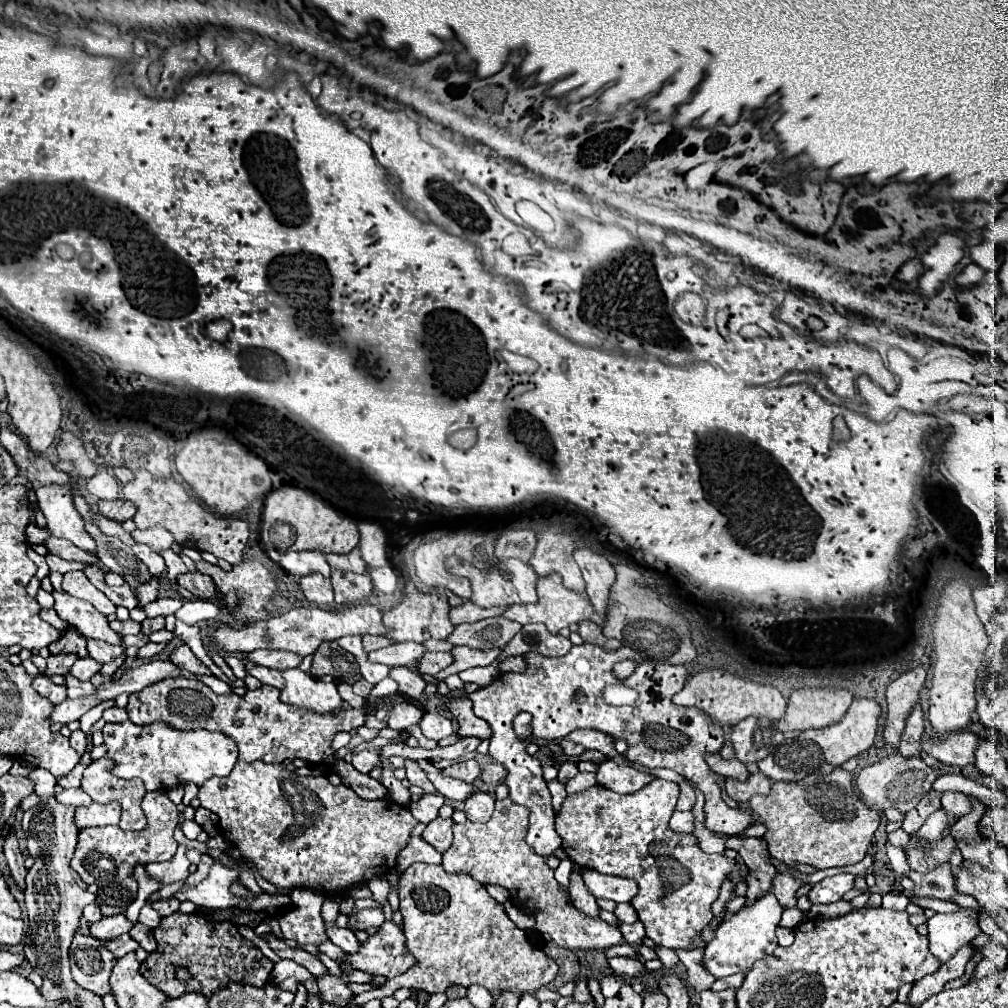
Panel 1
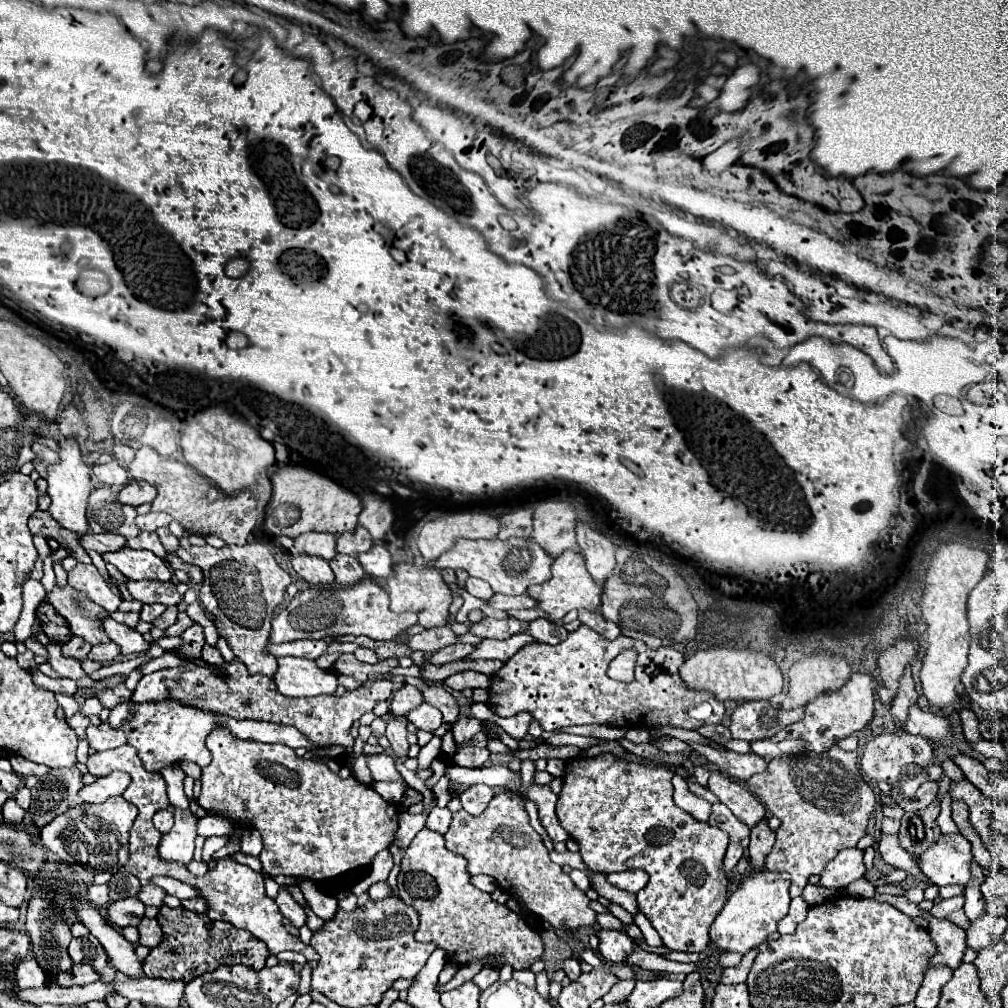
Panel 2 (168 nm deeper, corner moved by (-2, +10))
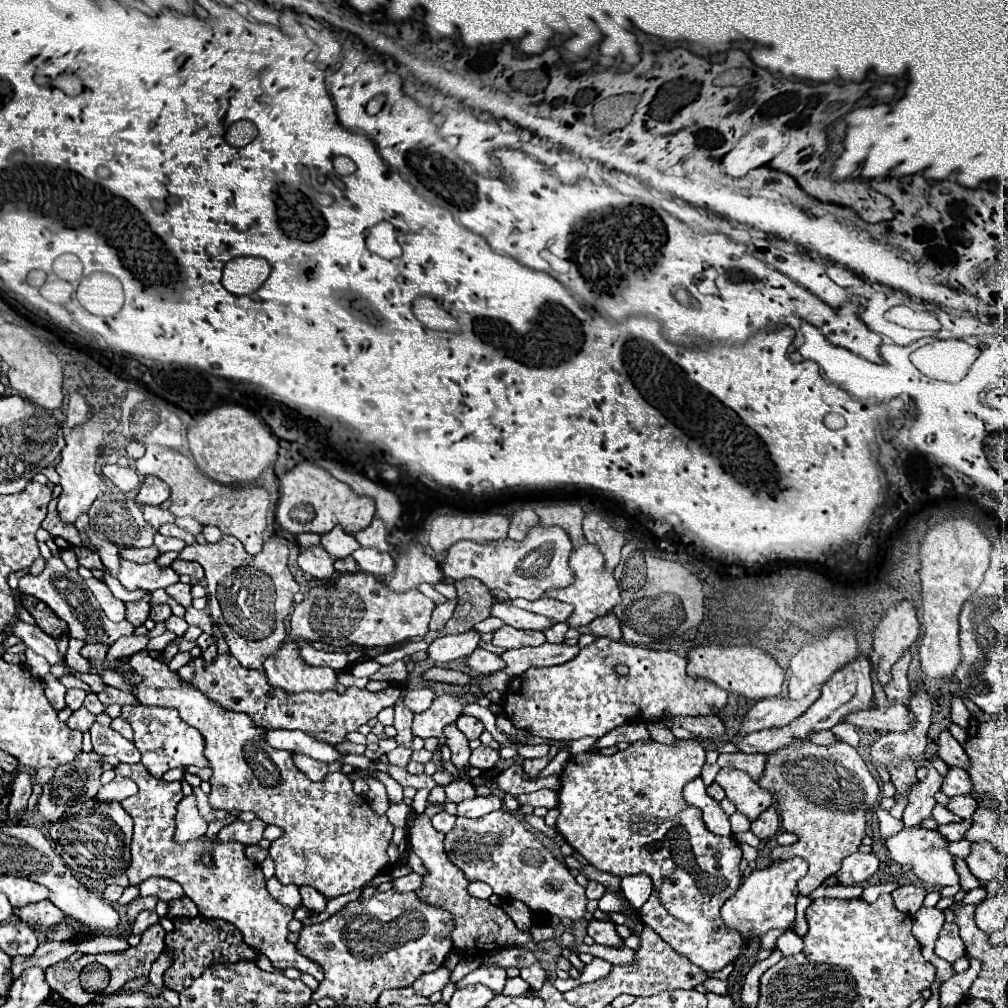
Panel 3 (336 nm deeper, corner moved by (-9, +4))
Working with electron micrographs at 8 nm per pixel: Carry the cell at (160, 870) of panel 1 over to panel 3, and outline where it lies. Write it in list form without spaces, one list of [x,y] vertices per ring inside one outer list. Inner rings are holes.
[[[189,795],[189,797],[181,799],[181,803],[177,807],[175,821],[177,821],[175,841],[181,843],[181,845],[207,833],[207,821],[197,811],[197,799],[195,799],[195,795]]]

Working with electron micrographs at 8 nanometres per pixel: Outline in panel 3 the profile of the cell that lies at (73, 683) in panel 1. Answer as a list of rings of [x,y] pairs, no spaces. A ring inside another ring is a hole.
[[[23,621],[13,623],[13,635],[19,637],[29,649],[33,649],[37,655],[45,657],[51,665],[63,663],[57,651],[57,643],[53,637],[47,637],[43,631],[39,631],[37,625],[27,625]]]

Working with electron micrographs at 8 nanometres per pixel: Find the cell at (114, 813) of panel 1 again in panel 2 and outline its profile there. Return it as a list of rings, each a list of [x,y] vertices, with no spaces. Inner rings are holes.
[[[116,771],[116,773],[110,773],[108,777],[96,779],[92,785],[82,787],[80,797],[82,797],[84,803],[98,805],[98,803],[104,803],[110,797],[122,795],[124,789],[128,787],[128,783],[130,783],[130,777],[122,771]]]

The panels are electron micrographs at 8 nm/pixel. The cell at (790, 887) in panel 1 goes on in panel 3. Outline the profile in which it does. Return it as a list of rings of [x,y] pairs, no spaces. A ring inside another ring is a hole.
[[[811,741],[795,743],[785,749],[777,749],[775,753],[767,755],[765,771],[761,779],[757,781],[763,789],[769,789],[777,793],[777,813],[781,815],[781,823],[785,831],[795,833],[799,841],[789,847],[777,847],[773,849],[773,859],[787,859],[787,857],[803,857],[809,863],[809,873],[799,881],[799,893],[809,895],[813,889],[817,889],[829,875],[835,875],[841,869],[841,861],[857,851],[861,845],[861,839],[865,837],[865,811],[871,809],[879,799],[879,785],[875,777],[865,767],[861,755],[857,749],[853,749],[847,743],[835,743],[835,745],[815,745]]]

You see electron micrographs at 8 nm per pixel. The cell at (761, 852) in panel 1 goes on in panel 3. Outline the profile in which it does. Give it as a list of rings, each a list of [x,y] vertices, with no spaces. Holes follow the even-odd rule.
[[[769,807],[767,811],[763,811],[753,823],[751,823],[751,831],[759,837],[759,839],[771,839],[775,837],[775,833],[779,831],[779,815],[775,807]]]

